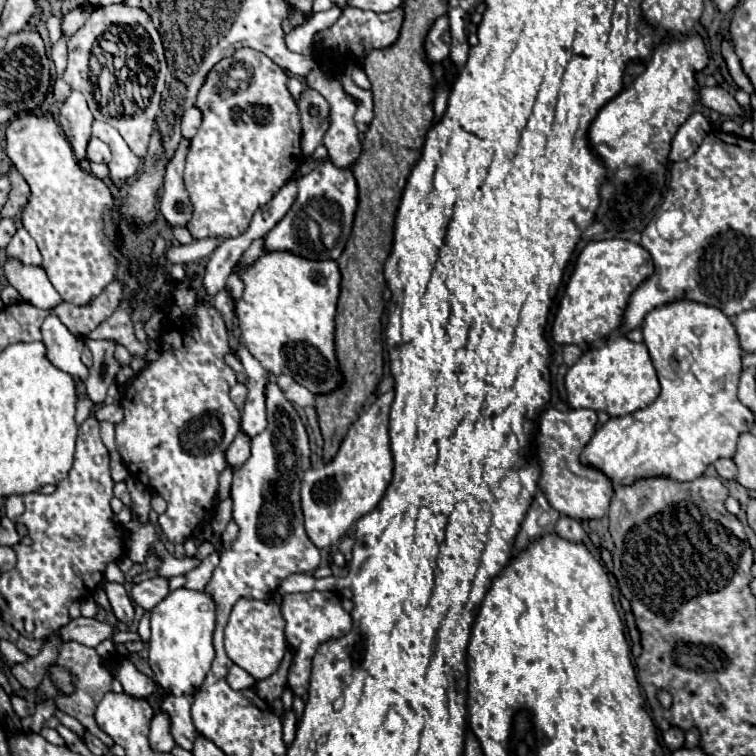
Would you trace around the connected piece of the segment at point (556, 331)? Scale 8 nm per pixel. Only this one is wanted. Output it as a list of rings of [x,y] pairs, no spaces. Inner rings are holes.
[[[629,240],[589,242],[577,256],[573,274],[559,300],[559,308],[551,326],[551,338],[557,344],[593,346],[621,328],[623,312],[631,292],[653,274],[649,252]]]

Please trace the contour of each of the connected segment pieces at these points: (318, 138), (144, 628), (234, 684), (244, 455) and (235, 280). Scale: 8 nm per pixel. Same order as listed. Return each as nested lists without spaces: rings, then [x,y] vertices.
[[[305,88],[297,100],[297,106],[303,126],[301,150],[305,156],[309,156],[323,142],[323,136],[329,128],[329,104],[317,90]]]
[[[146,610],[137,629],[137,632],[143,643],[147,643],[150,639],[150,611]]]
[[[231,666],[229,674],[227,674],[227,684],[229,684],[233,690],[253,688],[255,682],[257,682],[257,680],[255,680],[251,674],[247,674],[243,668],[239,668],[239,666]]]
[[[239,430],[237,438],[233,440],[233,444],[227,450],[227,462],[229,462],[229,466],[239,468],[249,458],[249,448],[251,448],[251,440],[245,438],[243,430]]]
[[[233,272],[231,276],[229,276],[229,280],[227,280],[227,292],[237,300],[241,294],[243,294],[243,282],[241,282],[241,278]]]

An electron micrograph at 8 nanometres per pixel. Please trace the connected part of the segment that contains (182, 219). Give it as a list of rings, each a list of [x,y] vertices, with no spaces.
[[[183,138],[173,160],[165,168],[165,182],[161,188],[161,198],[159,198],[159,210],[165,216],[165,220],[175,226],[185,226],[191,218],[191,200],[189,194],[183,186],[183,170],[185,170],[185,156],[189,150],[189,140]]]

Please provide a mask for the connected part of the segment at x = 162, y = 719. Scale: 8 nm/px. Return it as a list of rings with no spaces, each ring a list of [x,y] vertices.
[[[159,712],[153,722],[151,722],[151,732],[149,732],[149,744],[151,744],[151,750],[157,750],[157,752],[171,752],[175,748],[175,742],[169,734],[169,718],[167,714]]]

